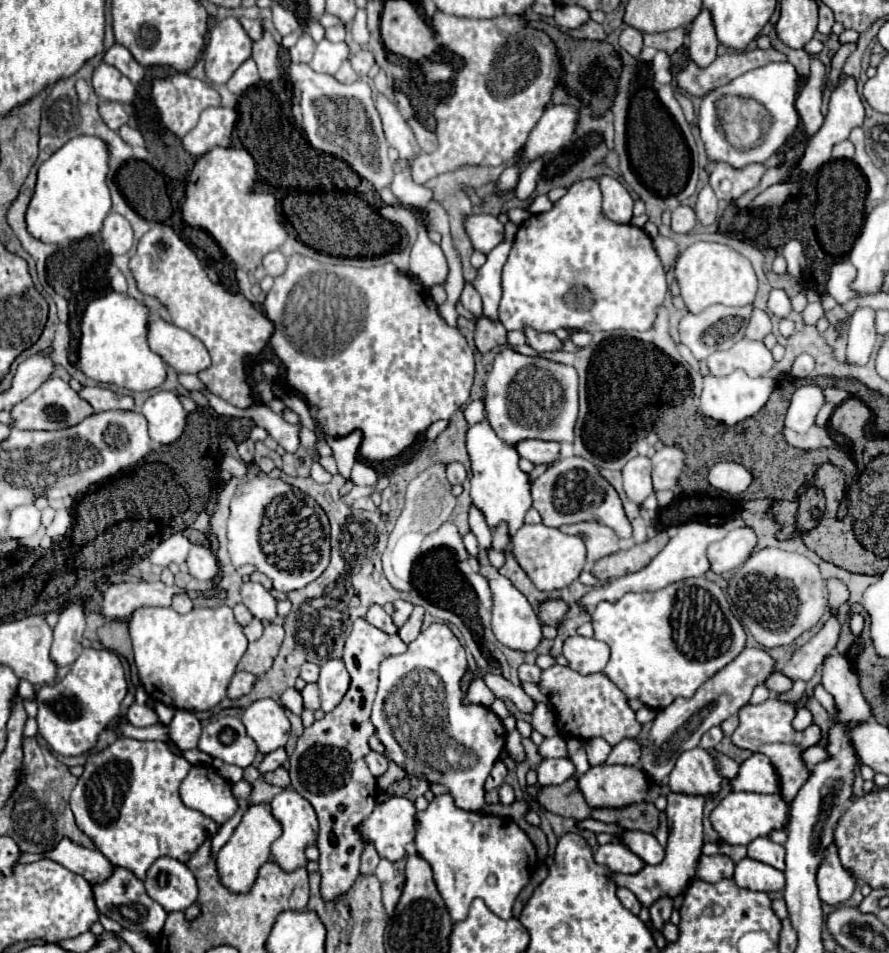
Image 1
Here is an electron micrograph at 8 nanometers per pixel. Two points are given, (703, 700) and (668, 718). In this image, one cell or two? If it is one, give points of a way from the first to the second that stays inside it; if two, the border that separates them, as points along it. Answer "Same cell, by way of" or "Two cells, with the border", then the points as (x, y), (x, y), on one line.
Same cell, by way of (685, 705)

